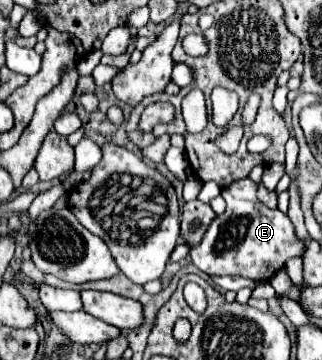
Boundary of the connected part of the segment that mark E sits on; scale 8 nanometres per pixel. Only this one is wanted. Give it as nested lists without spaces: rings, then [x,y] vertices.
[[[248,177],[222,189],[226,211],[214,217],[204,239],[194,249],[190,249],[192,263],[200,271],[208,273],[210,277],[242,275],[248,279],[264,281],[272,279],[272,275],[280,271],[290,257],[302,255],[304,243],[296,239],[288,215],[280,213],[278,209],[268,209],[264,203],[260,203],[256,189],[258,185]]]

